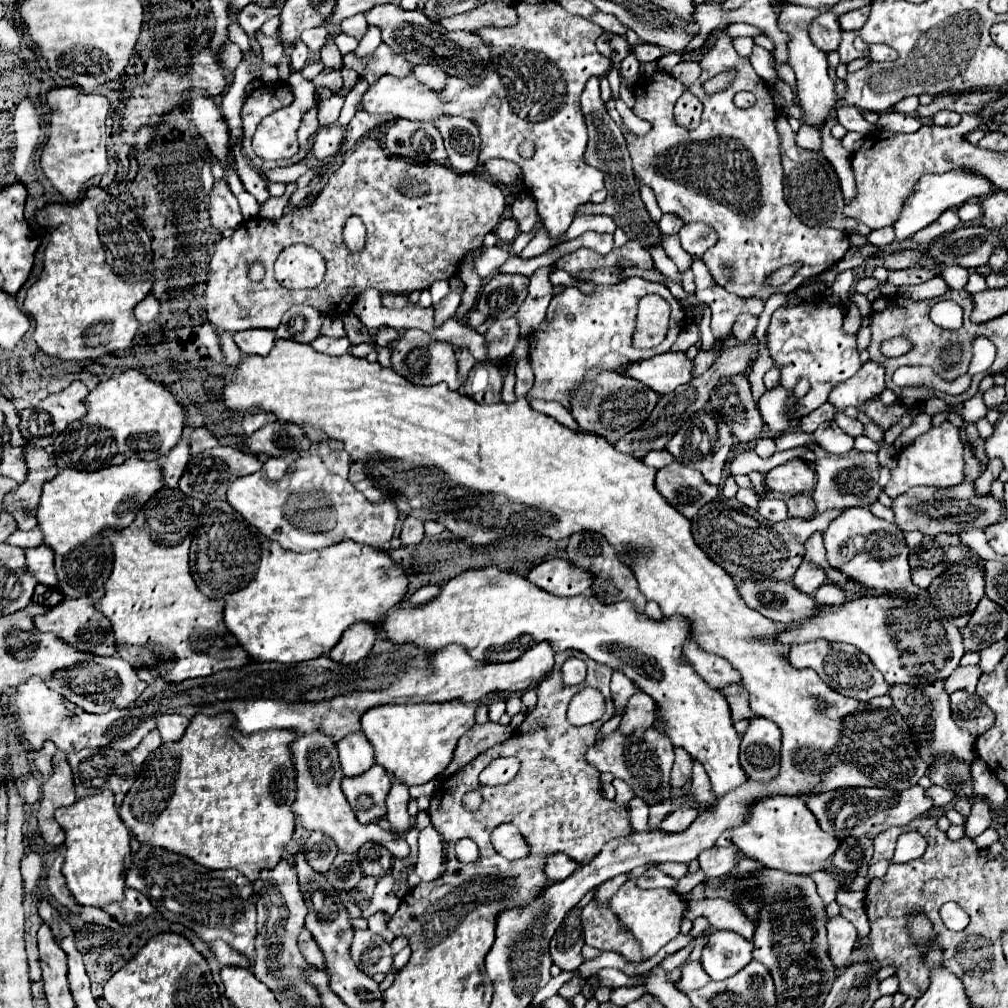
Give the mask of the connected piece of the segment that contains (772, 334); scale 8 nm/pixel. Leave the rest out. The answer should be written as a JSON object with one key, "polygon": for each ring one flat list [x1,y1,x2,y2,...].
{"polygon":[[821,297,803,301,801,305,781,305,773,315,765,333,771,359,781,371,781,377,805,377,809,381,809,393,801,399,801,415,815,411,829,399,835,385,853,377,859,367,859,351,855,347,855,335,841,331,843,307,839,303,827,303]]}

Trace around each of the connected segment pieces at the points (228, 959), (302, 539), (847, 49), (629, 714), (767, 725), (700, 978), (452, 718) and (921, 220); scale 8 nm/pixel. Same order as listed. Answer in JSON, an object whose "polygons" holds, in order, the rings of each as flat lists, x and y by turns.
{"polygons":[[[215,943,215,945,211,945,211,949,215,951,215,957,221,965,247,967,247,959,239,959,239,955,235,955,235,951,231,951,225,943]],[[315,441,281,481,269,481,263,469,231,481,227,503,265,537,295,553,319,551,347,539,379,549,391,541,399,511,393,503,369,503,351,485,347,475,349,455,345,451,331,451,327,441]],[[845,31,845,33,843,33,843,41,841,41,841,47,839,47,839,57,841,57,841,63,843,63,843,65,847,65,849,61,853,61,853,59,857,59,857,57,867,55,867,53,857,51,857,49,853,47,853,39,855,39,855,33,853,33,853,31]],[[637,691,629,703,627,703,627,711,623,715,623,721,619,725,619,731,623,735,629,735,633,733,635,729,647,729,647,727,653,727,655,719,657,719,657,705,655,701,645,695,643,691]],[[753,717,741,739,741,765,749,779,767,781,779,771,779,747,781,731,779,727,765,719]],[[685,961,681,967,681,979,675,983,675,987,681,993,689,993,695,989,701,989,709,983,709,975,705,973,701,961]],[[461,699,445,703,417,703,417,705,383,705,373,707,363,715,361,727,375,749,375,763,383,765,395,781,405,785,423,785,435,779,447,763,451,753,473,725,479,701,465,703]],[[955,169,955,171,947,171,947,173,937,173,937,175,923,175,923,179,919,179,919,183,915,185,915,191,907,197,907,203,903,205,899,221,893,225,895,235,899,241,909,239,913,233,921,231,923,227,927,227,935,219,939,219,939,215,943,211,959,209,967,199,983,197,983,195,989,195,991,191,993,191,993,185,989,183,987,177,967,171,967,169]]]}

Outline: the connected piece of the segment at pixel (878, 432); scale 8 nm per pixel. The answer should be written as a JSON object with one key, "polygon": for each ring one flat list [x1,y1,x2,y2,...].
{"polygon":[[863,409,859,411,859,421,865,425,865,435,869,437,869,439,873,439,873,441,881,441,883,439,883,429,879,427,879,425,875,425,865,413,863,413]]}

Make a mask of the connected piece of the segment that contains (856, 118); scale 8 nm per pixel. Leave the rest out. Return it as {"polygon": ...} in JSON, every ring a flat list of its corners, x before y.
{"polygon":[[841,105,841,107,837,109,837,119,839,119,839,123,841,123,847,131,857,131,857,133,861,133,861,135,867,135,867,133,871,133,871,129,873,129,873,125,869,125,869,123,861,117,861,111,855,109,855,107,851,107,851,105]]}

